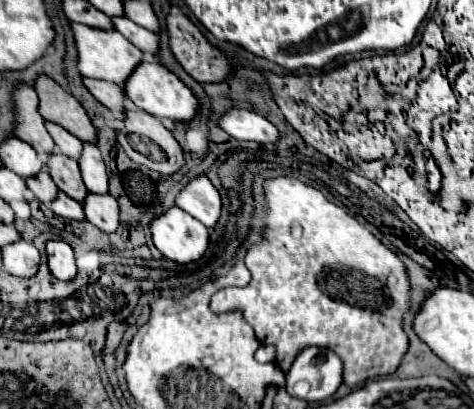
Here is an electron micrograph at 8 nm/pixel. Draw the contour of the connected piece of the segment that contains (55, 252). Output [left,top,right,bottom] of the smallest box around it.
[46,241,76,281]

